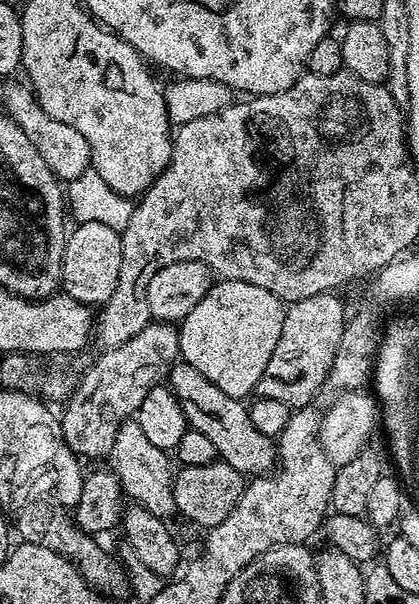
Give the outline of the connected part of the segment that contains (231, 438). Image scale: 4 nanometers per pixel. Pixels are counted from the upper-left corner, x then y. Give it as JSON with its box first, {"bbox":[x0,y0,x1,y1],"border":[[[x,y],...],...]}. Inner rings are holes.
{"bbox":[166,361,277,477],"border":[[[183,361],[173,364],[166,383],[180,399],[189,428],[207,436],[223,462],[245,477],[267,475],[277,466],[277,444],[266,437],[266,433],[258,433],[254,421],[250,421],[248,407],[241,400],[230,397],[230,393],[222,393],[222,389],[206,381],[206,377],[202,377],[194,365]]]}

